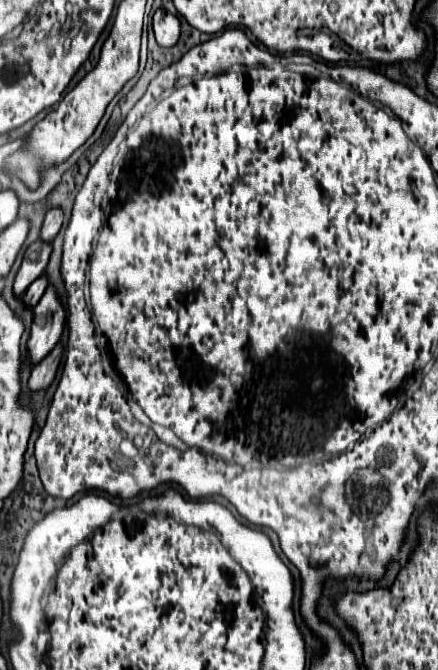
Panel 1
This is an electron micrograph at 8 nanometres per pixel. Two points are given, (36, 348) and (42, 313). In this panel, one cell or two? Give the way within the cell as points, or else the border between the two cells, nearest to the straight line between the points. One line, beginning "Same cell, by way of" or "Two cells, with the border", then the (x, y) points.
Same cell, by way of (46, 331)

